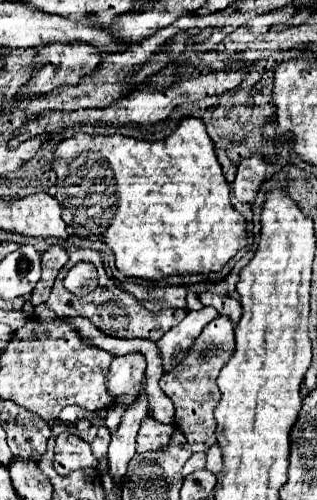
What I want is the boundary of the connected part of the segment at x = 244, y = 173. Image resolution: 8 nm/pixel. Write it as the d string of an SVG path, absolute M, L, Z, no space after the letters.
M254 155L250 159L244 159L240 165L238 165L238 171L236 171L236 181L232 183L232 189L234 189L234 195L240 203L246 203L246 205L252 205L258 191L260 191L260 185L270 177L270 167L268 163L260 157L260 155Z

